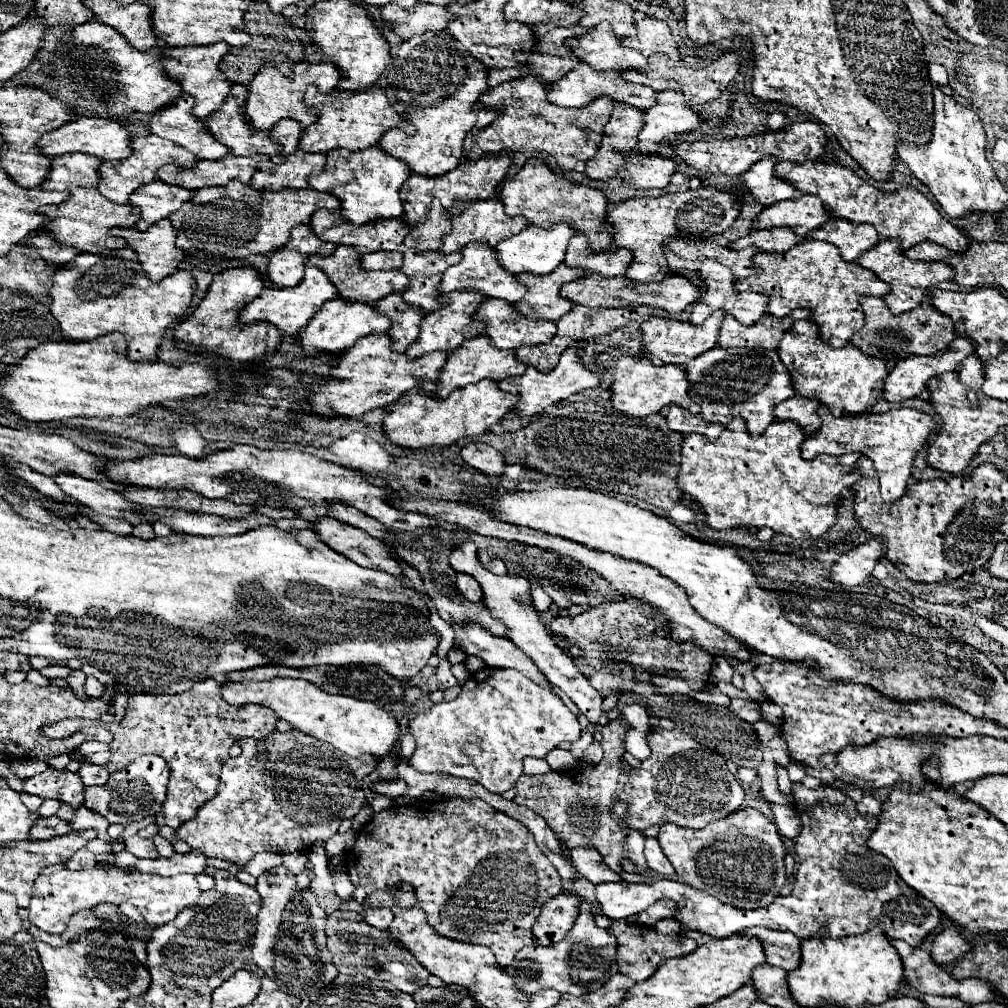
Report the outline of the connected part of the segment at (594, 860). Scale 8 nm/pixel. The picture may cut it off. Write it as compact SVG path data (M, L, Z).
M576 848L570 852L570 858L576 866L576 870L580 870L580 874L590 880L592 884L600 884L600 882L618 882L620 874L612 872L608 866L602 864L600 854L596 854L596 850L584 850L584 848Z

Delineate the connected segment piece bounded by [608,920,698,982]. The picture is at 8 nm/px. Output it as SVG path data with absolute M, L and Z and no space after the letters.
M624 920L620 922L612 922L612 926L608 928L610 934L616 936L618 940L618 966L622 974L628 974L634 982L642 982L648 980L662 962L674 958L674 956L686 956L692 954L696 950L696 942L690 938L684 938L682 934L658 934L654 928L642 926L642 924L626 924Z

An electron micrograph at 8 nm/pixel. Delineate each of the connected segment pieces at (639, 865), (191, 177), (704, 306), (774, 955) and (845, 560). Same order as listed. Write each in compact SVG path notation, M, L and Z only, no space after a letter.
M628 830L626 836L626 858L636 866L636 874L646 872L646 858L644 858L644 836L638 830Z
M230 154L220 162L198 162L194 168L182 170L168 164L160 166L156 180L172 186L182 186L188 190L198 190L202 186L226 186L232 180L248 184L254 174L254 164L260 162L260 156L252 158L232 158Z
M704 260L698 270L698 276L702 280L702 296L698 298L698 302L692 308L692 314L690 314L692 324L696 324L696 326L702 324L704 318L714 310L724 310L726 314L734 316L744 326L752 326L764 316L764 306L766 306L768 298L764 298L764 294L756 294L756 292L738 292L732 286L732 282L734 282L732 274L728 274L728 270L724 270L724 266L720 266L718 262Z
M748 928L742 930L740 936L758 938L764 948L766 962L770 966L790 972L796 970L796 964L800 964L800 940L788 932L774 932L768 928Z
M872 538L856 548L852 548L850 552L842 554L838 558L838 562L832 564L830 568L830 580L840 584L842 588L852 588L858 584L864 584L870 578L872 568L876 566L876 562L882 556L882 542Z

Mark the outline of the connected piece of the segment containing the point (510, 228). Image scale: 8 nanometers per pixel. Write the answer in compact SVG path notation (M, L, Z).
M488 198L488 200L472 202L464 210L464 214L452 218L452 232L448 236L444 236L444 244L442 244L440 252L442 254L452 254L452 252L462 250L470 242L480 242L480 244L486 244L486 246L496 246L498 242L502 242L502 240L522 232L526 226L528 226L528 222L524 222L524 218L508 218L504 214L504 206L500 206L498 198Z

